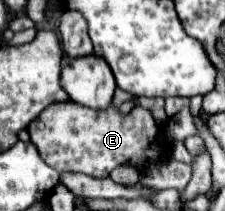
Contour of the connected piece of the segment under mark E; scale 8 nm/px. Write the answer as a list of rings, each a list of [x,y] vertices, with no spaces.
[[[74,102],[54,104],[30,122],[28,134],[48,166],[60,172],[72,170],[94,178],[108,178],[108,174],[120,164],[132,164],[144,172],[168,156],[166,142],[158,140],[160,128],[156,122],[152,124],[152,114],[140,106],[134,106],[130,114],[122,116],[114,106],[108,110],[90,110]]]

